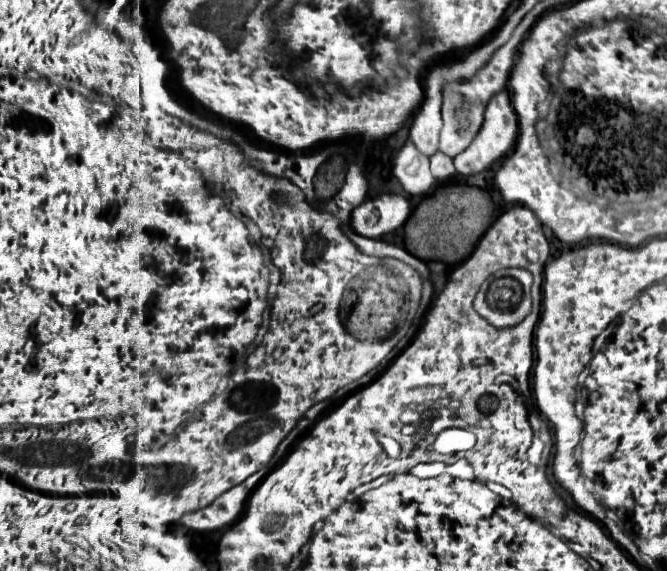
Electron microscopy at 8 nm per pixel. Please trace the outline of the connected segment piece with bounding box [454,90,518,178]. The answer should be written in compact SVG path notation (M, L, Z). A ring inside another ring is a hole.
M500 92L498 96L494 96L494 100L490 100L490 104L486 106L486 120L478 132L478 136L474 138L474 144L470 144L470 148L466 148L466 152L460 152L456 158L454 158L454 168L456 168L456 174L460 178L468 178L472 174L478 174L482 170L486 170L488 166L492 166L496 160L508 156L514 148L514 142L516 142L516 130L518 130L518 124L516 124L516 114L510 106L510 98L508 98L508 92Z

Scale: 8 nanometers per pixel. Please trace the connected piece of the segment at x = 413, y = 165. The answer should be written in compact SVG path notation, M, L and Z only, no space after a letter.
M406 142L406 146L398 152L394 160L394 176L402 184L402 188L412 196L426 196L434 188L434 180L430 180L430 160L426 156L418 156L416 148Z

